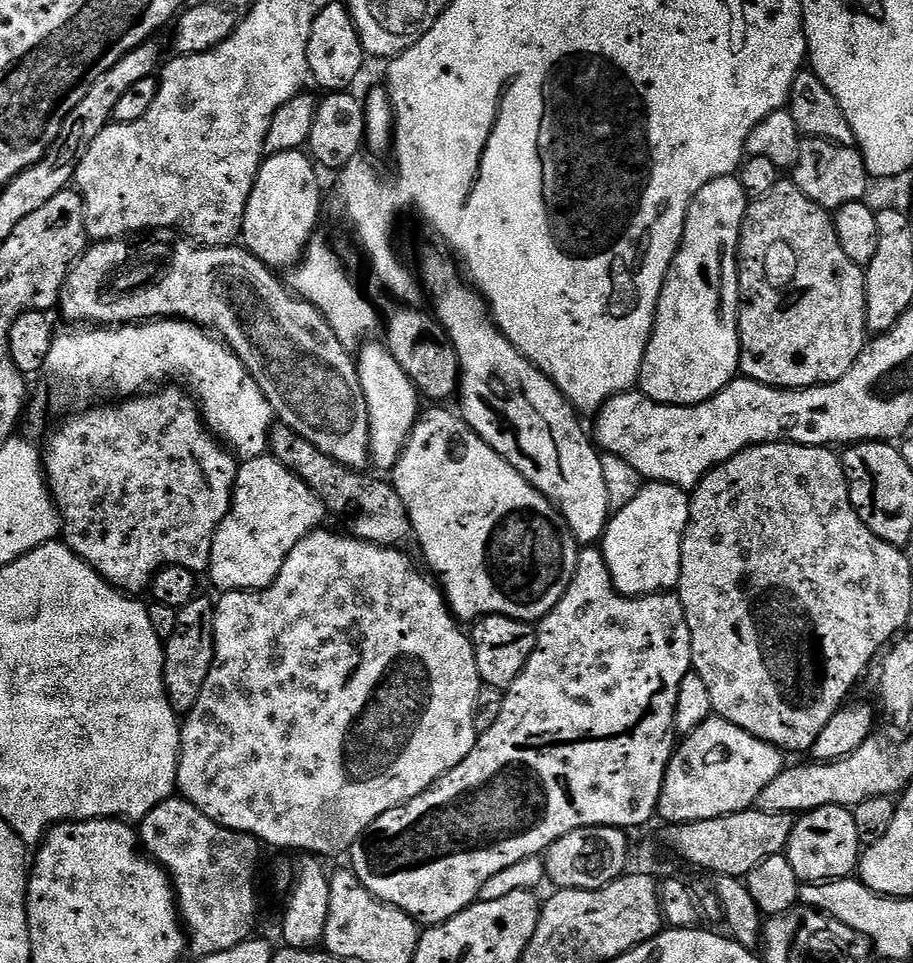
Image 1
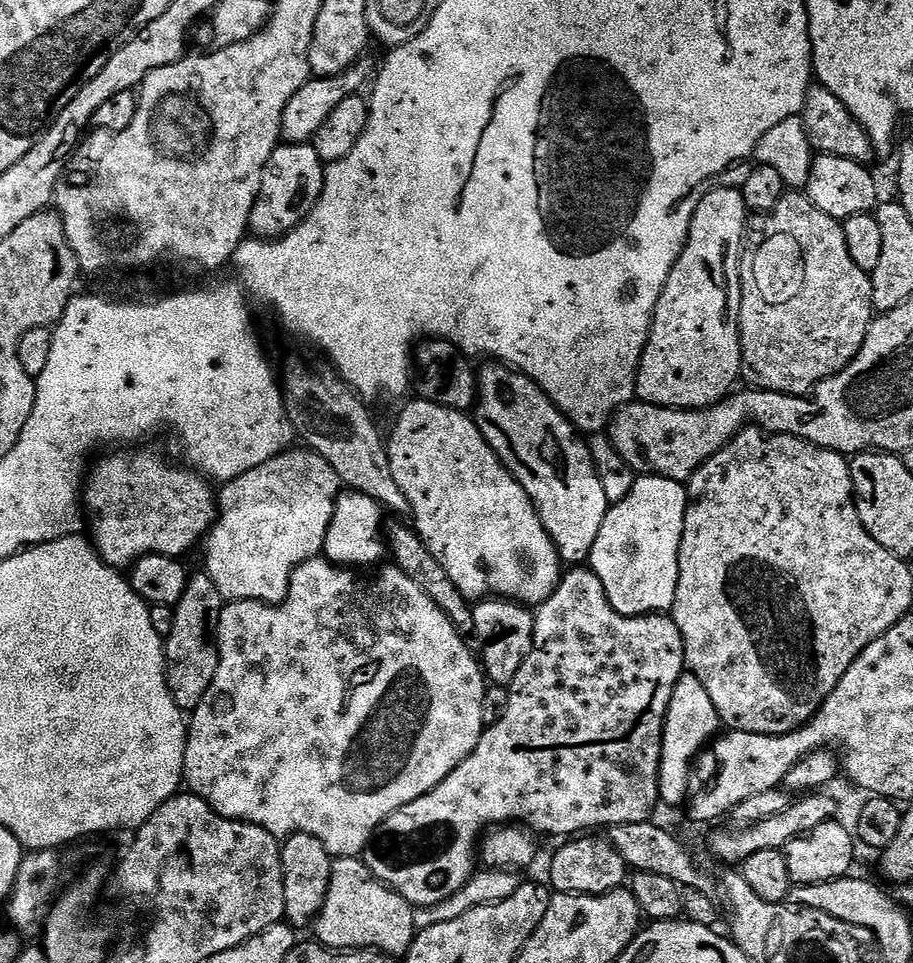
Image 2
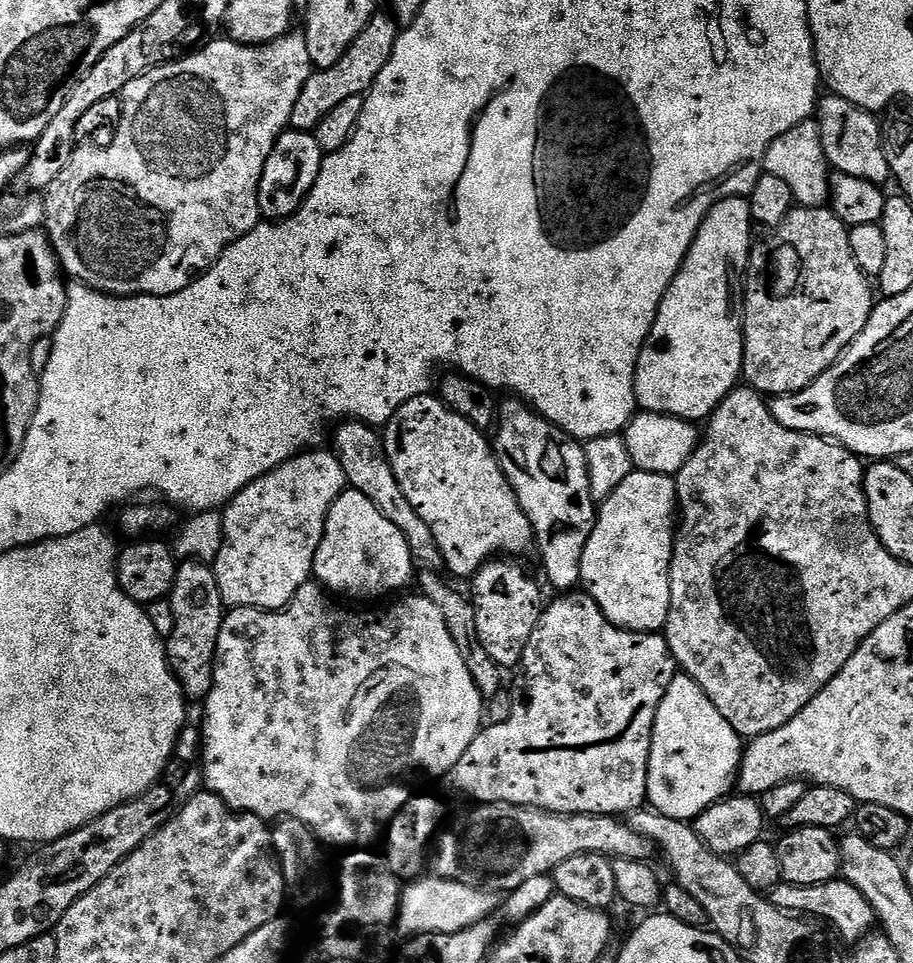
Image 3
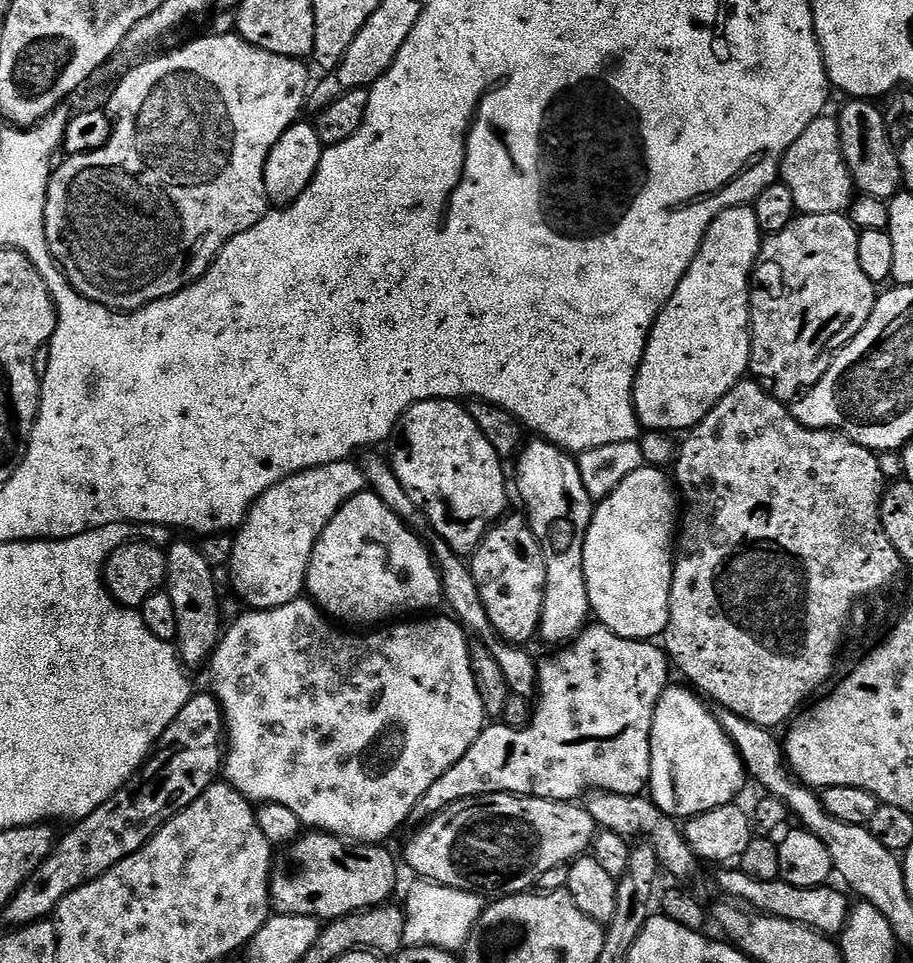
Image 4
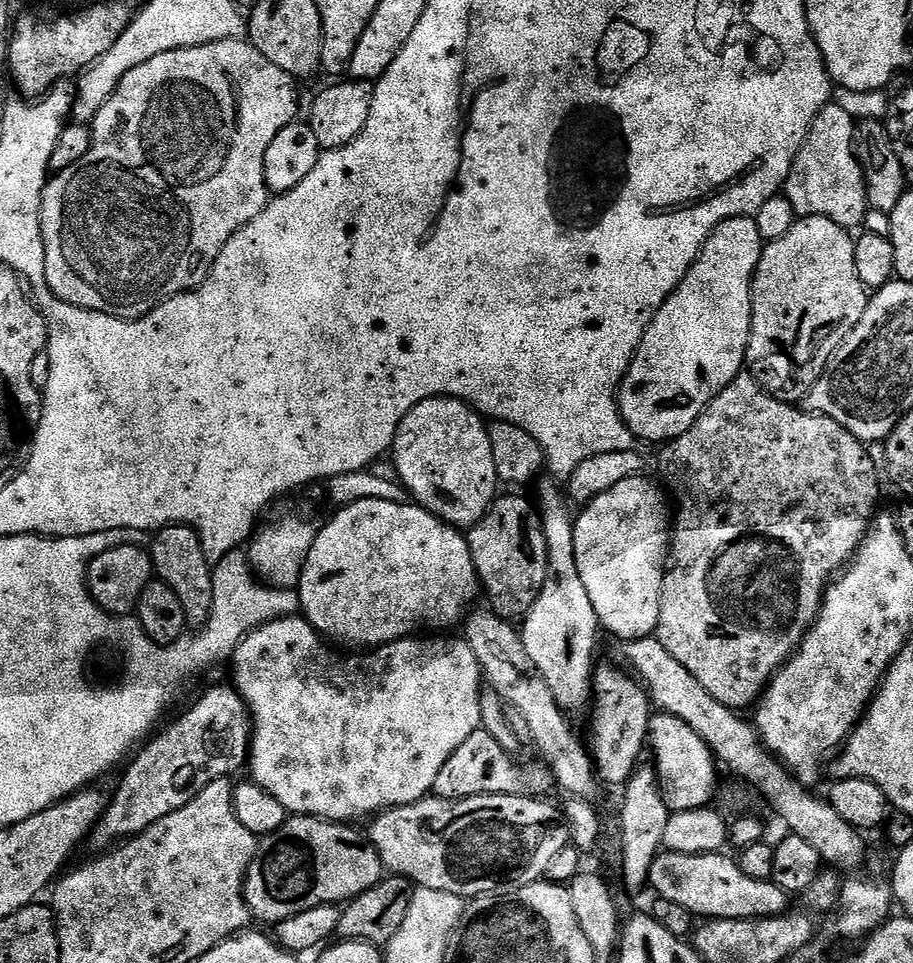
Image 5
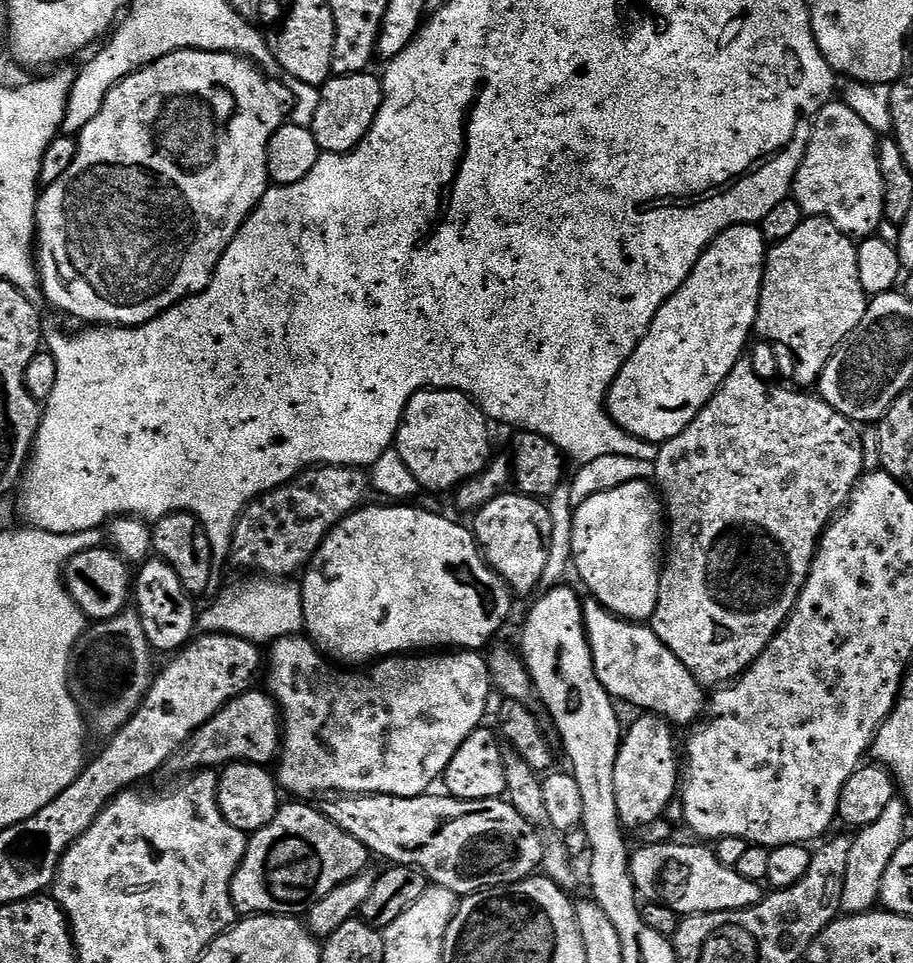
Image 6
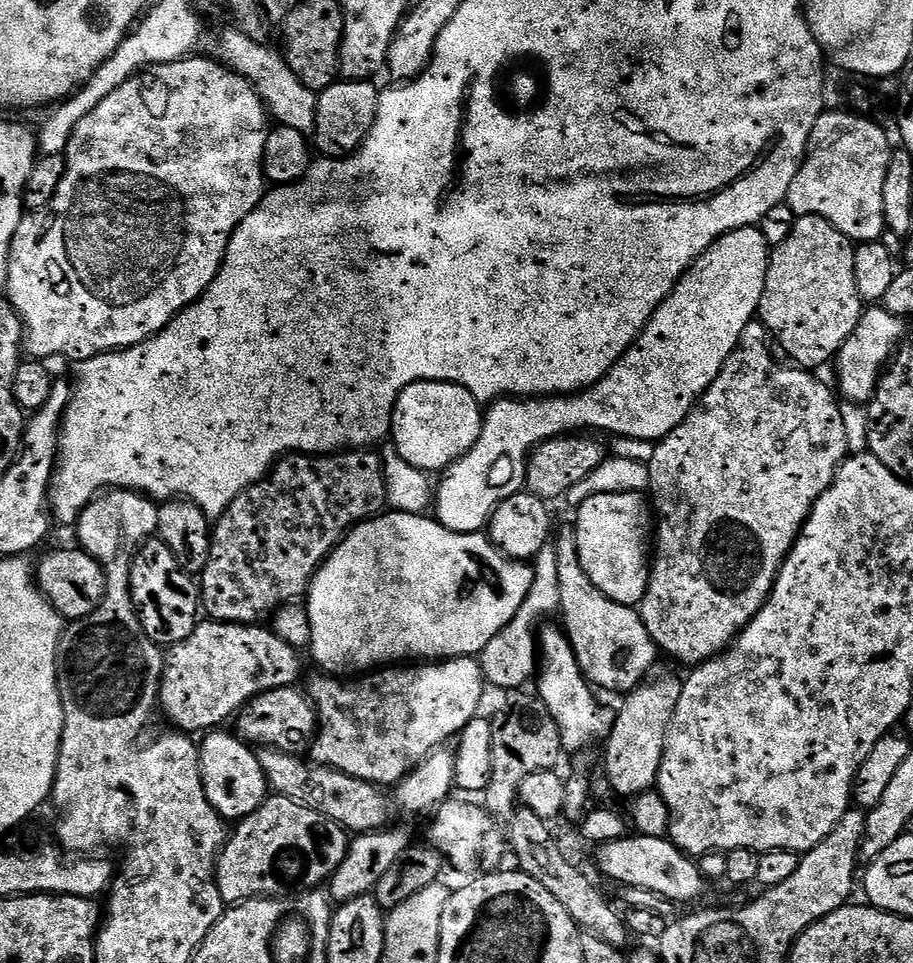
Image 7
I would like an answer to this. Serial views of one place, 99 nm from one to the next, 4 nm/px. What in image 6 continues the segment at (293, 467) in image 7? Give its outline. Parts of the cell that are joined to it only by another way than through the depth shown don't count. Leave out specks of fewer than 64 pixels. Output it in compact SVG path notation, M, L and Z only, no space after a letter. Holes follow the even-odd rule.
M317 466L307 469L295 480L275 488L272 492L265 492L260 499L253 500L244 509L232 535L231 563L236 563L240 568L249 568L252 574L259 574L264 578L292 578L296 571L299 573L316 555L320 543L327 538L329 532L365 503L364 495L369 495L369 492L369 477L361 469L343 466Z

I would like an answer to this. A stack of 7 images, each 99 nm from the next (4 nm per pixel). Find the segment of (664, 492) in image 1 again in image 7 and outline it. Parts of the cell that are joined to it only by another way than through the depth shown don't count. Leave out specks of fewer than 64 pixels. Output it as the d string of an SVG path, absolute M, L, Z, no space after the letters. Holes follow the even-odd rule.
M639 492L598 494L583 500L577 512L578 554L590 582L614 602L639 605L648 593L650 541L654 536L654 512L649 501Z

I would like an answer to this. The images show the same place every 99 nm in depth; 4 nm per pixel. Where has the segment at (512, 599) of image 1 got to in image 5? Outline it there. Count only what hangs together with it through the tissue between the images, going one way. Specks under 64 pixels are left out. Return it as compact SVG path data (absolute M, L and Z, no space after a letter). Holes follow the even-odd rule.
M433 398L411 408L398 426L396 440L390 449L390 460L395 464L399 483L407 488L409 497L457 530L471 529L497 499L498 481L494 470L494 454L490 451L488 424L476 409L462 400Z

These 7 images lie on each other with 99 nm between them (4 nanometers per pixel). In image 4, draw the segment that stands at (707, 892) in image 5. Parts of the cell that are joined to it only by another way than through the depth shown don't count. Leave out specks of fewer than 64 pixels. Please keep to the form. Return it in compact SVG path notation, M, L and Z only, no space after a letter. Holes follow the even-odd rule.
M739 870L724 872L720 876L720 888L728 895L725 897L729 901L739 902L765 916L777 916L805 924L815 932L822 933L823 936L836 938L839 937L848 920L850 900L847 900L838 889L832 887L799 888L798 886L790 886L782 879L758 882L758 878L750 878L750 874Z

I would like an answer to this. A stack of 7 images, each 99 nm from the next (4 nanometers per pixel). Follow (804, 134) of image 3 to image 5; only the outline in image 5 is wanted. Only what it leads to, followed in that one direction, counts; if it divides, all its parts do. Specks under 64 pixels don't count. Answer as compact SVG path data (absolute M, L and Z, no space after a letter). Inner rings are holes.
M828 103L814 118L782 192L790 206L794 206L797 217L821 216L838 226L856 230L863 225L869 209L864 171L856 157L857 121L836 103Z

